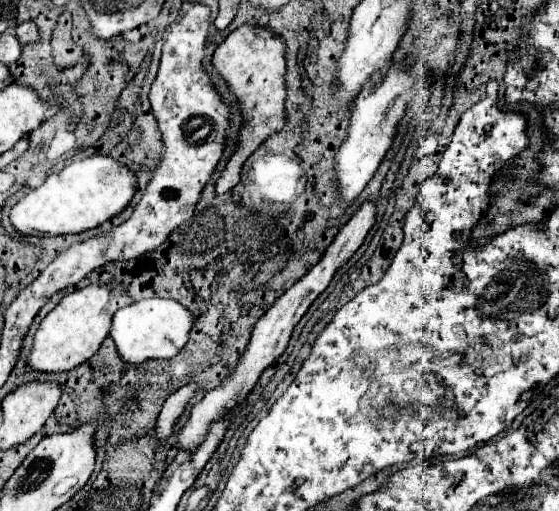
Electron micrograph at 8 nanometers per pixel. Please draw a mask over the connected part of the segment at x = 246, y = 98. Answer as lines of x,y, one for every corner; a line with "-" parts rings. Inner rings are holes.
245,23
237,27
235,31
229,33
229,37
217,47
213,55
213,67
219,71
219,75
229,83
231,91
237,95
239,103
243,105
245,113
245,125
239,133
239,147
233,153
227,169
219,177
215,191
217,193
227,193
231,191
239,179
241,179
241,169
247,157
273,133
281,131
281,127
287,121
287,111
285,111
285,97
287,97
287,63
285,63
285,39
281,35
275,35
271,29
255,25
255,23

